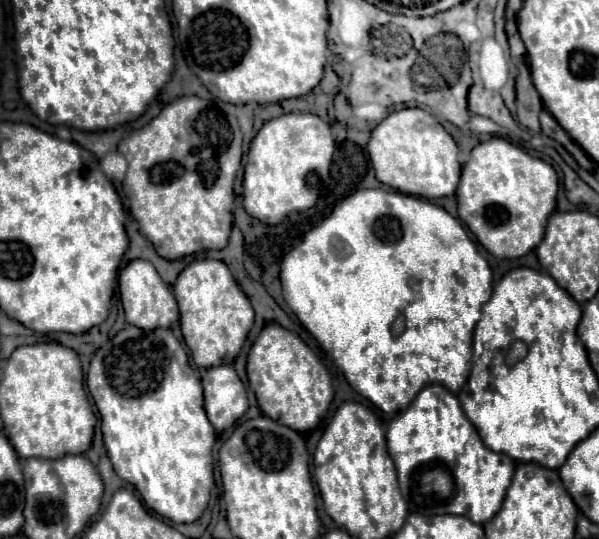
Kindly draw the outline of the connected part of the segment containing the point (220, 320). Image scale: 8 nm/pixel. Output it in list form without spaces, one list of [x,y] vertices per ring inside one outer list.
[[[211,258],[193,260],[177,276],[173,294],[181,312],[181,332],[187,348],[191,350],[193,362],[201,368],[211,368],[215,364],[233,364],[235,356],[243,348],[249,328],[253,326],[253,308],[233,280],[227,264]]]

